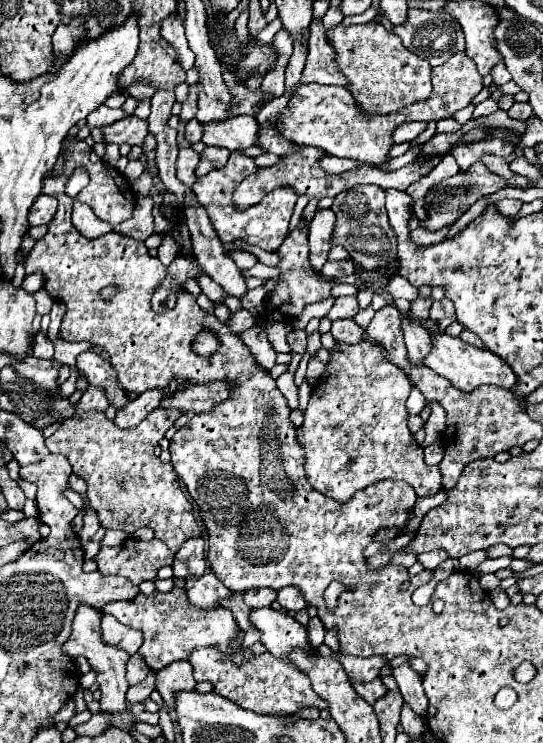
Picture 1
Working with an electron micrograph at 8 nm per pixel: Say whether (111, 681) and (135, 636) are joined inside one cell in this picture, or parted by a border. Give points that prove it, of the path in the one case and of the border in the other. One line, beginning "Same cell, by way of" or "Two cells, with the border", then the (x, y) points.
Two cells, with the border (102, 614), (100, 625), (102, 630), (103, 642), (107, 646), (112, 646), (124, 650), (127, 654), (130, 655)

